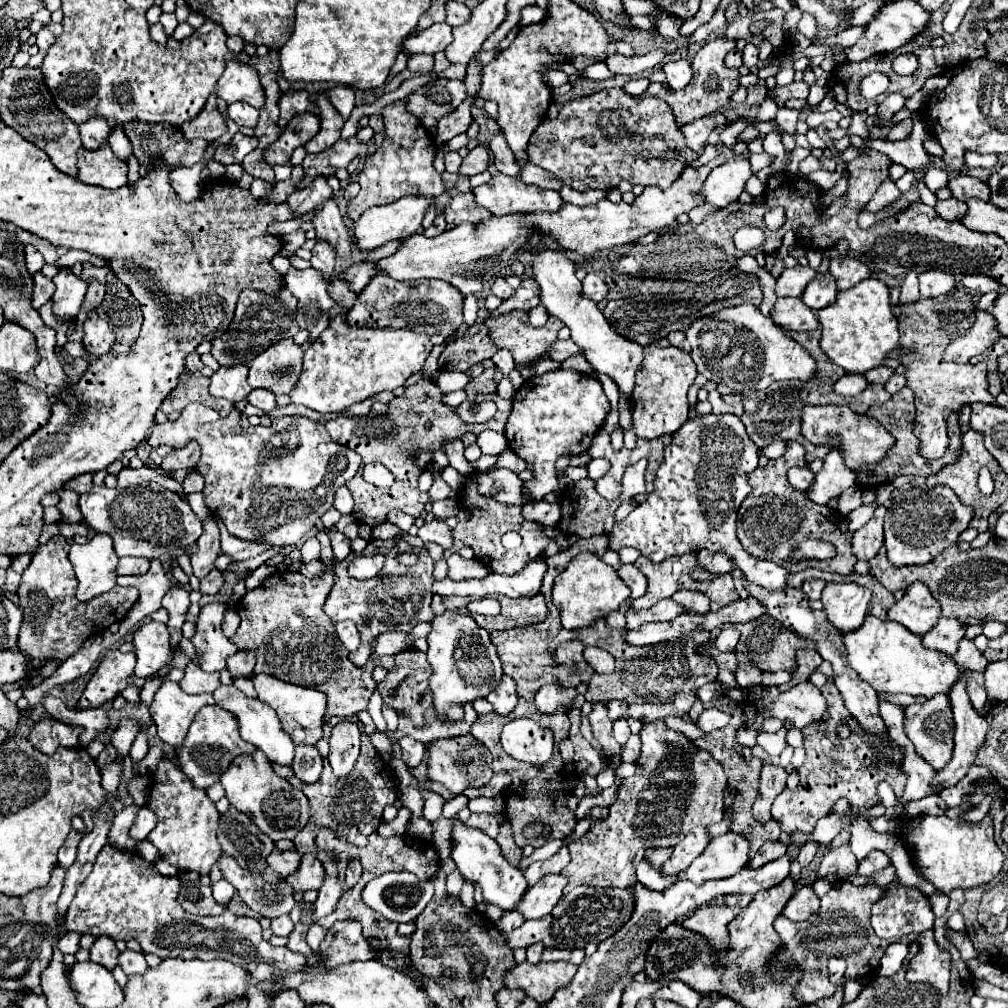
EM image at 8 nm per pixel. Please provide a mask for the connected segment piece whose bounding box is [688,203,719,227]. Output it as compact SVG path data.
M704 203L701 206L698 206L694 209L692 209L689 213L689 222L692 227L698 226L698 224L701 224L712 212L716 212L716 210L719 210L719 208L716 208L716 206L712 206L711 204Z

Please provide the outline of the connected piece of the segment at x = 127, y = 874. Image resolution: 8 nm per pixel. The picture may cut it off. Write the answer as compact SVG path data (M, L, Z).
M104 846L98 854L92 874L80 884L76 898L66 914L66 928L92 934L110 936L114 940L136 938L142 950L160 958L182 956L200 960L228 960L248 970L258 982L280 978L284 972L304 970L308 960L288 948L274 948L262 938L262 926L256 918L238 916L224 910L220 916L192 916L186 914L176 900L180 878L162 876L154 864L140 858L136 852Z

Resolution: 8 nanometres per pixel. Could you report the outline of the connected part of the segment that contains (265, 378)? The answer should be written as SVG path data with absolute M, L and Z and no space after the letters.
M292 338L280 340L252 360L248 384L274 394L290 394L302 370L302 356L304 350Z

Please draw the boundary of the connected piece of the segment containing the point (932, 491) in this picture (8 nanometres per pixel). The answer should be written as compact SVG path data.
M912 486L908 490L898 490L892 494L892 504L884 516L884 544L888 560L894 566L926 564L948 546L956 544L958 536L968 528L972 518L972 506L962 504L948 486Z

